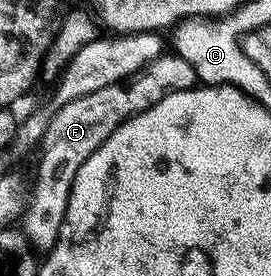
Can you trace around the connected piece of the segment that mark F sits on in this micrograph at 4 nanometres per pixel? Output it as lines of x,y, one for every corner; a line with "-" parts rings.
164,52
139,73
124,81
71,100
49,121
42,141
44,151
41,152
40,163
36,166
36,183
30,186
22,215
22,233
33,251
47,252
54,248
64,223
74,176
78,176
78,168
82,168
82,164
86,164
86,160
90,160
90,156
98,152
100,145
123,122
130,120
138,112
154,108
158,100
166,100
166,96
174,92
193,89
197,82
194,68
190,68
186,60
182,60
175,52

